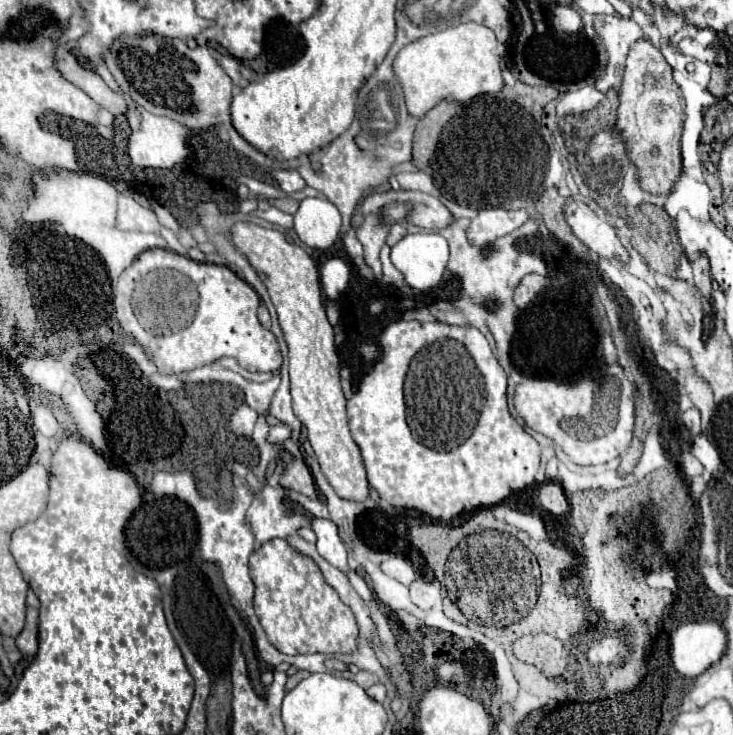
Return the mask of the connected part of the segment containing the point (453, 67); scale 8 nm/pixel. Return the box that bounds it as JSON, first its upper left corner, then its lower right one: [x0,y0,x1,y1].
[392,22,504,118]

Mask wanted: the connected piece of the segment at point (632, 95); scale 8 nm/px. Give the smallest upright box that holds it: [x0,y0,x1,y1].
[616,40,686,194]

